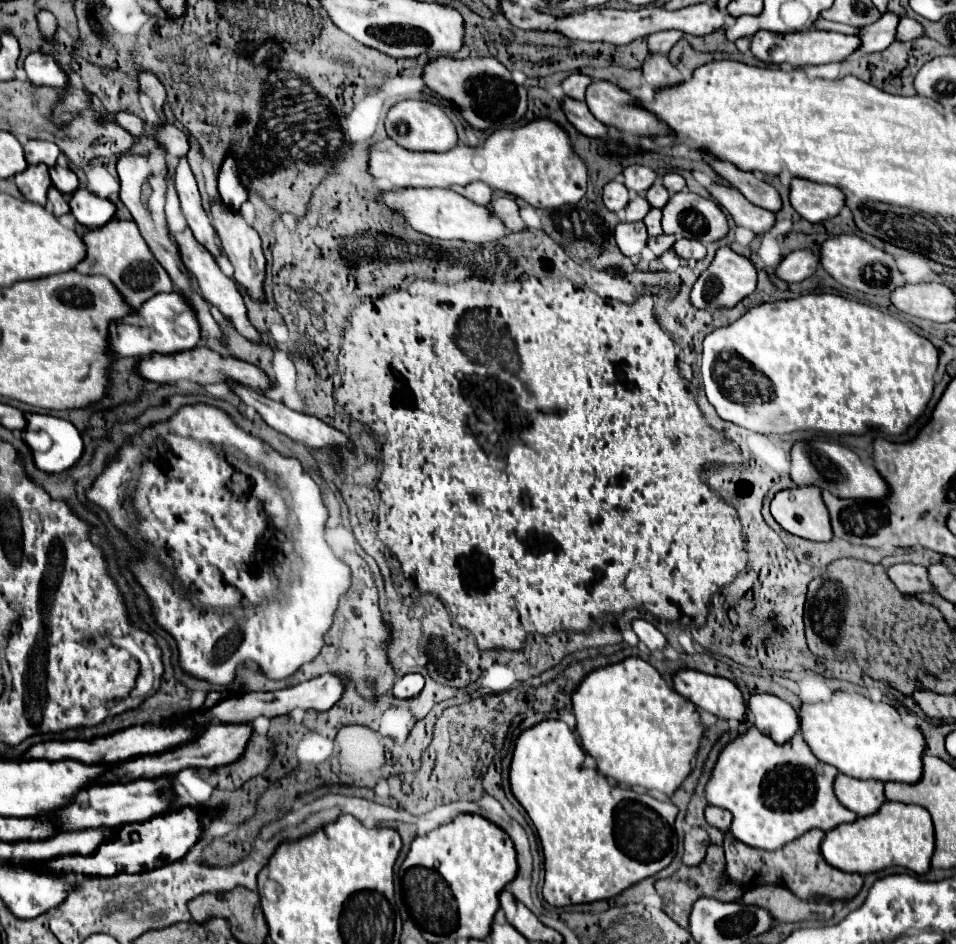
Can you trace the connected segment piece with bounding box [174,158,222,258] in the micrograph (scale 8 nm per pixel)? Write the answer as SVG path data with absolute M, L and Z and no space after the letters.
M180 158L178 166L176 166L174 182L176 182L178 196L180 196L180 208L186 216L186 220L188 220L188 226L194 232L194 238L204 248L208 248L208 252L214 254L214 258L220 258L222 256L220 240L216 236L216 230L212 228L210 218L206 216L206 212L200 204L200 194L198 194L198 188L196 188L194 174L192 174L192 170L190 170L190 166L184 158Z

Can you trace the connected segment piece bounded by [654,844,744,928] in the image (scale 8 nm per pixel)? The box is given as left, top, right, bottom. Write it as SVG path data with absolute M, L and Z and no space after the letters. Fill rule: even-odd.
M710 844L704 860L696 868L688 868L688 866L680 866L678 872L674 872L670 878L660 878L654 884L656 892L664 898L662 900L662 910L682 928L688 926L688 914L692 910L692 904L698 898L714 898L720 902L734 902L742 896L742 886L728 882L724 878L724 852L722 846Z

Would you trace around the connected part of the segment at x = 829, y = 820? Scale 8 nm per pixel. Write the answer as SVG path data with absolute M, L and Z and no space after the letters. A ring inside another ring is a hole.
M752 726L720 750L718 760L710 772L710 780L706 782L704 796L708 804L732 812L734 820L730 830L734 838L748 846L776 850L812 828L826 832L844 822L856 820L856 814L874 814L882 806L882 782L836 774L838 770L834 766L820 762L810 752L802 734L784 744L776 744L770 736Z

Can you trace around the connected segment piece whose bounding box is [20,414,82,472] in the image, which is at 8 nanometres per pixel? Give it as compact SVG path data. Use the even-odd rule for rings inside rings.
M24 414L24 418L26 418L26 428L20 432L22 436L26 430L42 430L52 438L52 446L46 452L32 452L32 458L34 458L34 464L38 470L42 470L42 472L64 472L78 462L82 436L74 428L74 424L70 424L68 420L56 418L56 416L42 416L42 414Z

